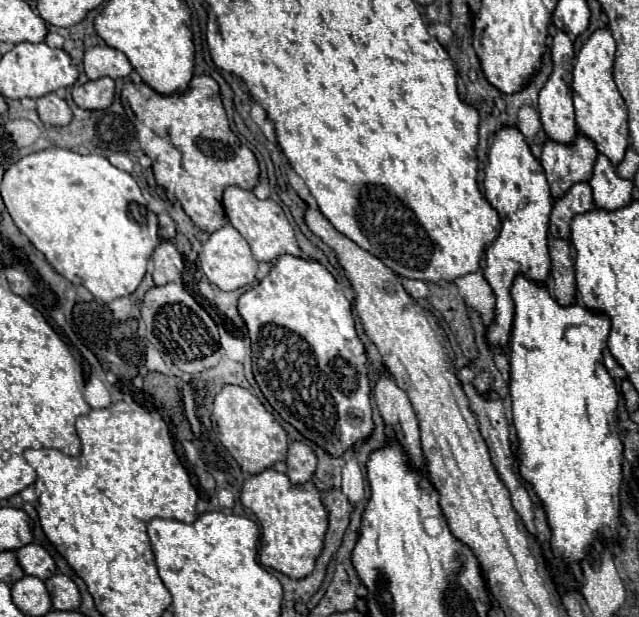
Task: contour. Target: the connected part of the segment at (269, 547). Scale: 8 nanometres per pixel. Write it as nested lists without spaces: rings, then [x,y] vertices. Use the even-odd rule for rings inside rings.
[[[266,469],[266,471],[246,479],[242,493],[240,493],[240,503],[244,507],[248,507],[262,525],[260,553],[258,553],[260,563],[268,569],[284,573],[290,579],[304,579],[306,575],[310,575],[316,565],[316,559],[322,551],[322,541],[326,535],[326,527],[328,527],[328,513],[320,501],[320,493],[316,491],[316,487],[312,483],[310,483],[310,487],[292,485],[284,473],[278,473],[274,469]]]

